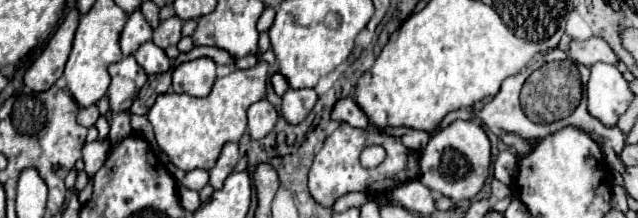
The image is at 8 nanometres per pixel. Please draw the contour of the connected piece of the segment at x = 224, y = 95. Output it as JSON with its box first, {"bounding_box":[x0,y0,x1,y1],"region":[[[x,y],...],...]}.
{"bounding_box":[148,63,268,171],"region":[[[258,63],[246,71],[232,71],[226,77],[216,79],[208,97],[190,97],[178,93],[164,93],[152,105],[148,119],[154,127],[158,147],[170,157],[170,161],[182,169],[210,171],[226,143],[236,143],[246,131],[246,111],[252,103],[266,97],[268,63]]]}

